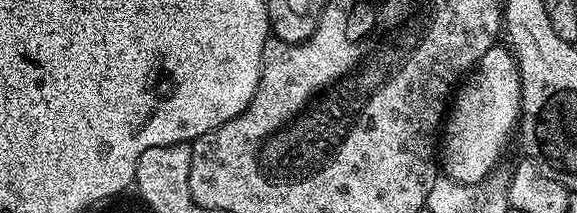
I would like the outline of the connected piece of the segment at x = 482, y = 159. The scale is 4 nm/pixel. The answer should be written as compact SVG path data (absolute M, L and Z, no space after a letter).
M507 46L491 47L459 84L451 100L438 143L438 163L443 174L467 185L483 182L501 162L500 153L508 137L517 130L521 114L516 58Z

